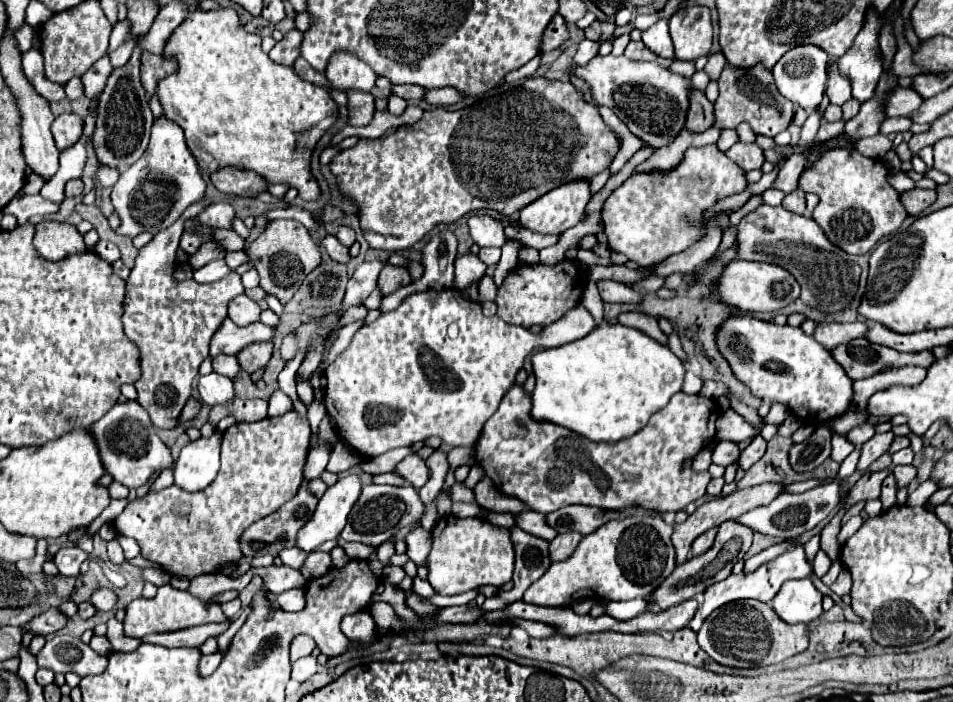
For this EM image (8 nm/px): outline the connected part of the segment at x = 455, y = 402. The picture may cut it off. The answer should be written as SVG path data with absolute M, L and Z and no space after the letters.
M456 288L414 292L404 298L394 312L386 312L370 326L362 326L354 334L350 346L326 368L328 386L324 392L324 406L336 424L338 436L362 458L380 456L398 446L412 446L430 436L438 436L450 446L472 446L484 422L498 410L502 396L514 384L524 358L534 348L551 348L580 340L596 326L590 312L578 304L564 314L564 318L545 327L542 334L532 334L526 328L506 324L498 316L484 316L482 308L466 300Z

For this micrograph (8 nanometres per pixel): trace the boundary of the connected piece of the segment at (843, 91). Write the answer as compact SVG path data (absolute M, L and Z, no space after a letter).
M834 60L834 66L832 66L828 72L830 72L830 74L828 74L828 90L826 90L826 94L828 94L828 98L830 98L830 104L842 106L846 100L852 98L850 82L848 82L848 78L840 72L838 60Z

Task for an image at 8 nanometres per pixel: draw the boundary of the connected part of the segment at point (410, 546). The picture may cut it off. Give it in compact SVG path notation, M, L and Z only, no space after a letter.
M414 526L404 538L406 542L406 556L416 564L426 564L430 552L430 532L424 532L422 526Z

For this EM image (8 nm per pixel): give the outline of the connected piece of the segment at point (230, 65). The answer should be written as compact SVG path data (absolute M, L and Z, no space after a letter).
M218 8L218 10L210 10L210 12L204 12L204 10L194 10L192 14L188 14L188 18L172 32L172 36L168 38L164 50L162 50L162 56L168 58L168 60L176 60L178 62L178 70L166 78L162 78L156 86L156 96L160 100L160 104L164 106L164 116L168 120L172 120L174 124L178 124L182 130L184 130L184 136L186 136L186 144L188 144L188 150L192 152L192 156L196 158L198 166L206 172L206 174L212 174L220 168L226 168L226 166L236 166L236 168L244 168L244 170L254 170L256 174L260 174L262 178L266 178L270 184L288 184L292 188L298 188L300 192L300 198L304 200L318 200L320 196L320 190L318 190L318 184L314 182L312 174L310 174L310 154L312 154L312 148L314 144L320 140L320 136L336 122L336 102L330 98L330 92L322 86L316 86L316 84L310 84L306 80L302 80L290 66L280 66L276 64L274 60L270 60L270 56L262 50L260 46L262 38L258 34L250 34L246 32L242 26L240 26L240 20L238 20L238 14L232 10L232 8Z

